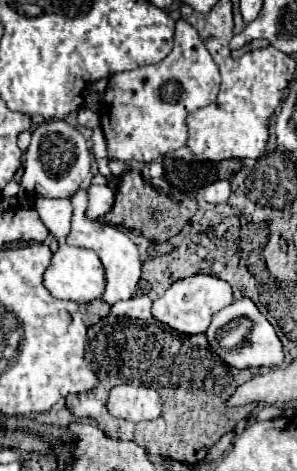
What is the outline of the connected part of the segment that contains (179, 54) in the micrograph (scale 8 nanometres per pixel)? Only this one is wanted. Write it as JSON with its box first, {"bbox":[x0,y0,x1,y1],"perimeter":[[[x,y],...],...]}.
{"bbox":[101,19,219,163],"perimeter":[[[179,19],[171,53],[153,65],[115,73],[101,103],[101,129],[109,145],[109,159],[151,163],[179,149],[187,141],[185,117],[189,111],[209,105],[219,93],[219,69],[201,43],[197,31]]]}

